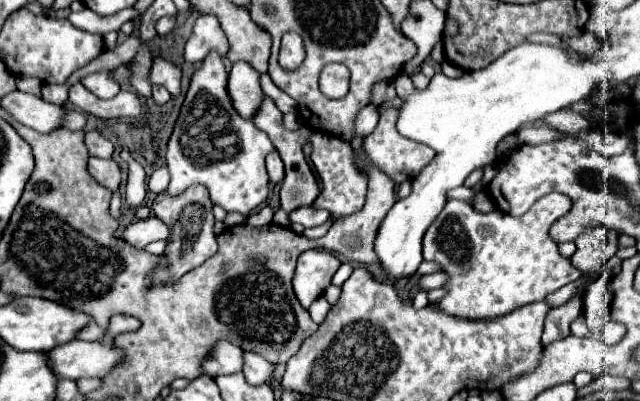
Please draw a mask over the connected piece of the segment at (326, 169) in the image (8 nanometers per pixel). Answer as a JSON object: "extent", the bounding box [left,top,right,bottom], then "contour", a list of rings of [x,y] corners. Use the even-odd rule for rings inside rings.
{"extent":[310,133,368,217],"contour":[[[314,133],[310,137],[310,143],[312,143],[310,159],[314,163],[316,173],[322,179],[322,193],[314,201],[316,207],[328,209],[334,217],[351,215],[356,211],[360,211],[360,207],[364,207],[364,201],[366,201],[366,183],[368,183],[368,179],[352,163],[352,147],[350,147],[350,143],[342,141],[340,137],[332,137],[328,133]]]}

